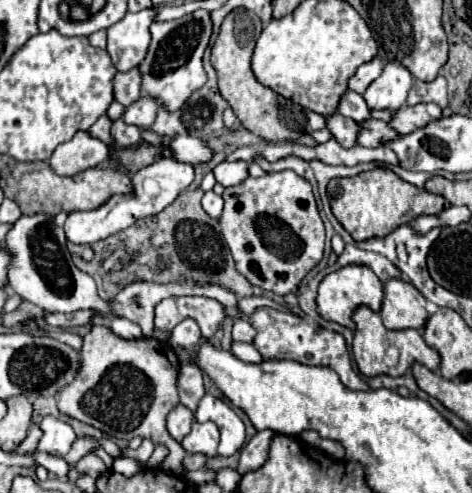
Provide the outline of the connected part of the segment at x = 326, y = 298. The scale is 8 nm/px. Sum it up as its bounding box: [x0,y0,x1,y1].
[317,264,383,330]

